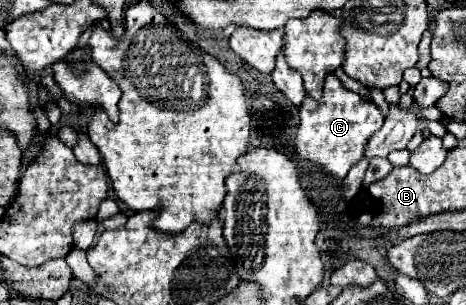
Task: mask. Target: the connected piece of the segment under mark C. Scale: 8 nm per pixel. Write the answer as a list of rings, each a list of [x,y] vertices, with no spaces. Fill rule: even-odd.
[[[328,74],[322,98],[316,102],[306,96],[300,106],[300,126],[294,144],[302,158],[308,158],[324,166],[330,174],[344,178],[352,164],[356,164],[364,156],[370,136],[382,128],[382,122],[382,110],[372,100],[350,92],[336,78],[336,74]]]

